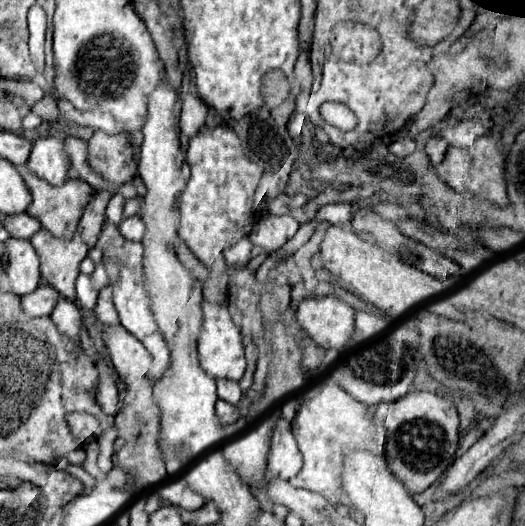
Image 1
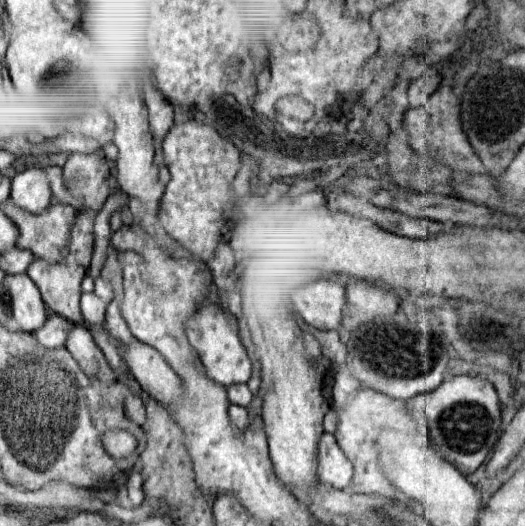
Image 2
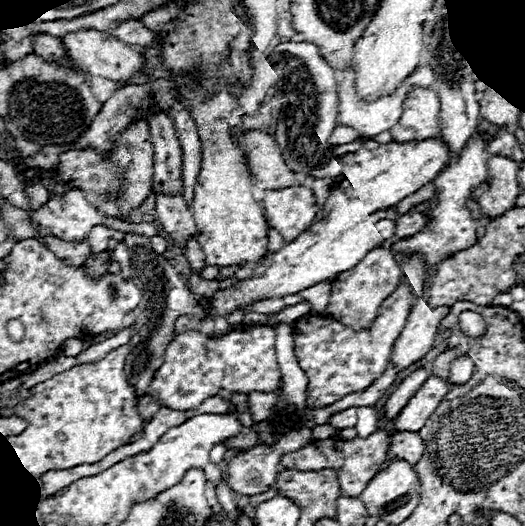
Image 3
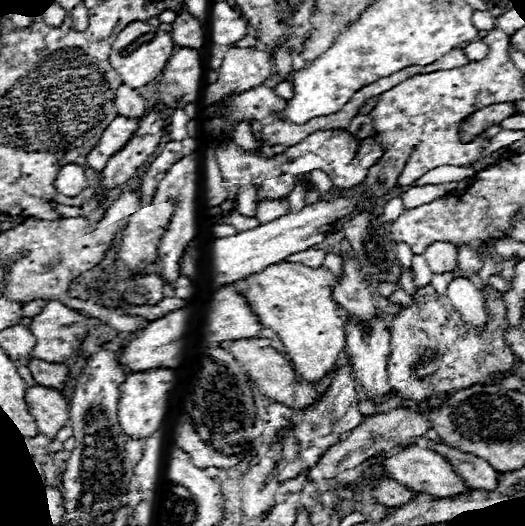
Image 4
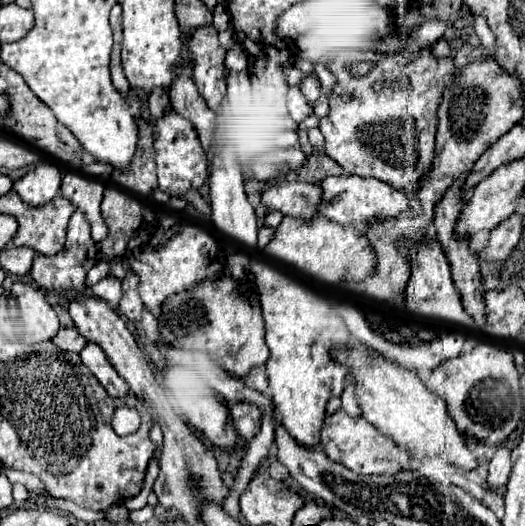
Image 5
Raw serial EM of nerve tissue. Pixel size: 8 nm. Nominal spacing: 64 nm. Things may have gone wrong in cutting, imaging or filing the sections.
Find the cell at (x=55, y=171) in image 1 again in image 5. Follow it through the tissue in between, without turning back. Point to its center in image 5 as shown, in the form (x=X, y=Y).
(x=42, y=185)

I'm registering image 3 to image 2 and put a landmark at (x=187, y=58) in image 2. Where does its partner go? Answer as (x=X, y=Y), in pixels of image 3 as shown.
(x=104, y=414)

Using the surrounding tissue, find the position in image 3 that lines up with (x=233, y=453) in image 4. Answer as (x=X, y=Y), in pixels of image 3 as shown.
(x=280, y=55)

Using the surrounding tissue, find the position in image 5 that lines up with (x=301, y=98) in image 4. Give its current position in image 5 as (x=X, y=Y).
(x=114, y=165)

